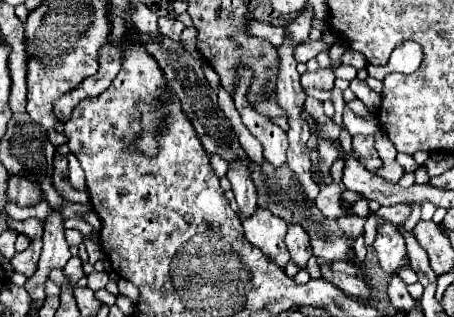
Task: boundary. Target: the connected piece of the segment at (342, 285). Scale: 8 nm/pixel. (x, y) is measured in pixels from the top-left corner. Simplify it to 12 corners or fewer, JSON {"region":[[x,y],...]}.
{"region":[[320,264],[324,280],[354,298],[368,298],[370,286],[364,278],[332,272]]}

